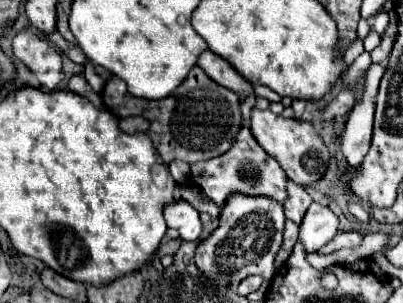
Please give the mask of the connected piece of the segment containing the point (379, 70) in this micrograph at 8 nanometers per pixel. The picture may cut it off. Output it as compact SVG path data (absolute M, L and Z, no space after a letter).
M371 64L367 70L367 82L363 100L351 110L349 120L339 136L341 152L345 154L351 168L357 168L361 160L367 156L371 146L371 132L373 132L373 112L375 112L375 96L381 82L385 68L381 64Z

